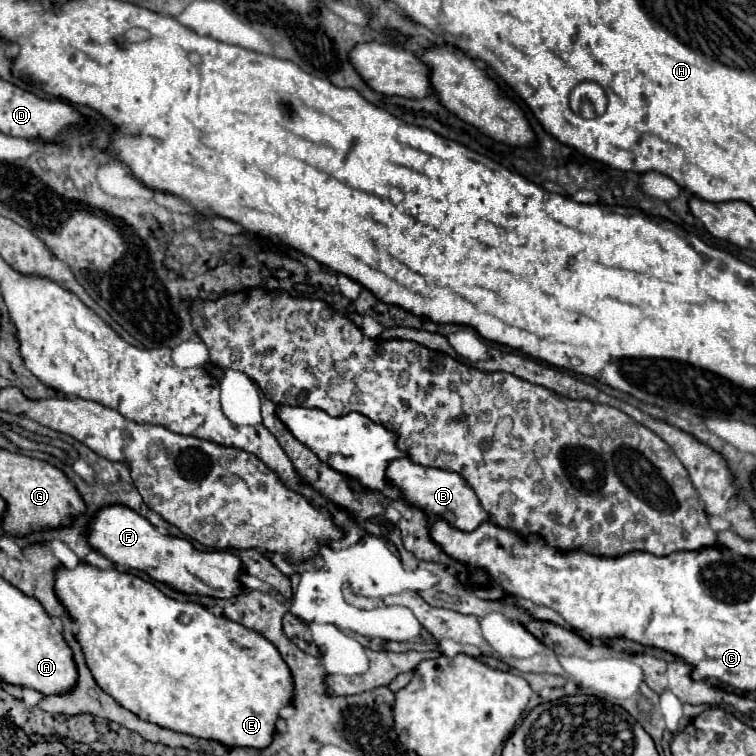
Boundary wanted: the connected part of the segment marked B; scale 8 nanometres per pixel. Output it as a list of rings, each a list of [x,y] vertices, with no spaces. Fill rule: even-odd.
[[[396,458],[386,468],[386,480],[390,482],[390,486],[402,492],[402,498],[406,500],[406,504],[424,510],[432,518],[442,518],[452,528],[458,528],[462,532],[472,532],[484,520],[490,518],[488,512],[480,508],[480,502],[476,494],[472,492],[472,488],[468,488],[468,484],[464,484],[464,478],[456,476],[456,472],[448,472],[440,468],[426,468],[426,466],[414,464],[408,458]]]

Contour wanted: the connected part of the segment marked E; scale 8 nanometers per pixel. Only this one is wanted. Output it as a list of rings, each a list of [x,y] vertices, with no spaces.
[[[84,562],[74,570],[60,568],[56,572],[56,596],[80,626],[76,636],[90,672],[100,688],[120,706],[146,722],[196,738],[216,740],[224,746],[264,750],[272,744],[280,710],[294,700],[294,680],[280,652],[262,634],[224,616],[214,616],[196,602],[172,600],[130,572],[98,570]]]

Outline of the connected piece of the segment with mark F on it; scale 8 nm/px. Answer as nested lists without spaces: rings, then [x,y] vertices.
[[[102,508],[88,530],[88,540],[94,550],[104,554],[112,562],[128,570],[140,570],[152,580],[170,586],[172,590],[210,598],[234,598],[242,592],[240,576],[246,574],[246,568],[236,554],[222,550],[200,552],[184,538],[160,534],[148,520],[144,520],[130,508]]]

